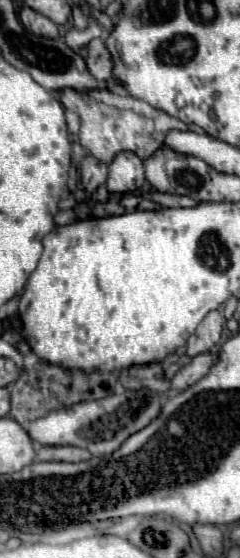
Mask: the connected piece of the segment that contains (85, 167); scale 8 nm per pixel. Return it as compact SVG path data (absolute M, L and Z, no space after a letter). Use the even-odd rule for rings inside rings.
M85 156L79 169L80 181L88 193L93 193L107 180L107 164L93 156Z

